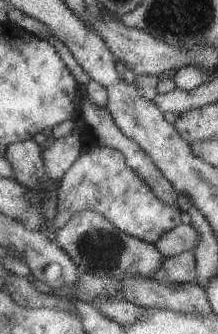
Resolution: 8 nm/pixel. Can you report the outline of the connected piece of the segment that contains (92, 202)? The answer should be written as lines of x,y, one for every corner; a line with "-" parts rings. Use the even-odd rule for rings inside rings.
90,146
90,150
82,153
80,158
68,169
59,182
59,210
72,210
73,214
82,211
96,211
103,214
116,228
130,236
149,243
157,243
167,232
182,224
178,207
166,204
131,166
126,157
115,148

